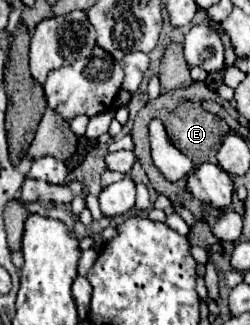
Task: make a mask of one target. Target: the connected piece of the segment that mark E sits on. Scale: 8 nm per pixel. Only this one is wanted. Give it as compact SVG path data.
M170 92L170 94L160 94L160 98L156 98L156 100L150 100L150 102L138 112L138 116L136 116L136 120L134 120L134 128L132 128L134 154L136 154L136 157L142 164L142 168L144 168L147 173L150 179L150 186L152 186L158 194L164 194L164 196L168 196L170 200L176 200L176 202L184 204L184 206L192 212L192 216L194 216L194 226L192 226L190 232L188 232L188 240L190 240L194 246L208 248L208 246L215 244L218 240L216 236L212 234L212 228L208 226L208 222L202 222L202 204L200 204L198 200L194 200L194 198L184 190L184 182L186 182L186 180L168 182L153 164L149 147L148 126L146 126L152 118L160 118L160 120L162 120L162 124L164 124L164 128L166 128L166 132L168 132L170 142L172 142L180 152L184 152L184 154L192 160L194 168L198 168L198 166L204 164L204 162L212 162L212 164L217 165L216 150L218 150L222 138L230 132L230 126L228 126L220 116L216 116L216 114L204 110L200 104L196 104L196 102L192 102L192 100L182 100L182 98L178 96L178 92Z

